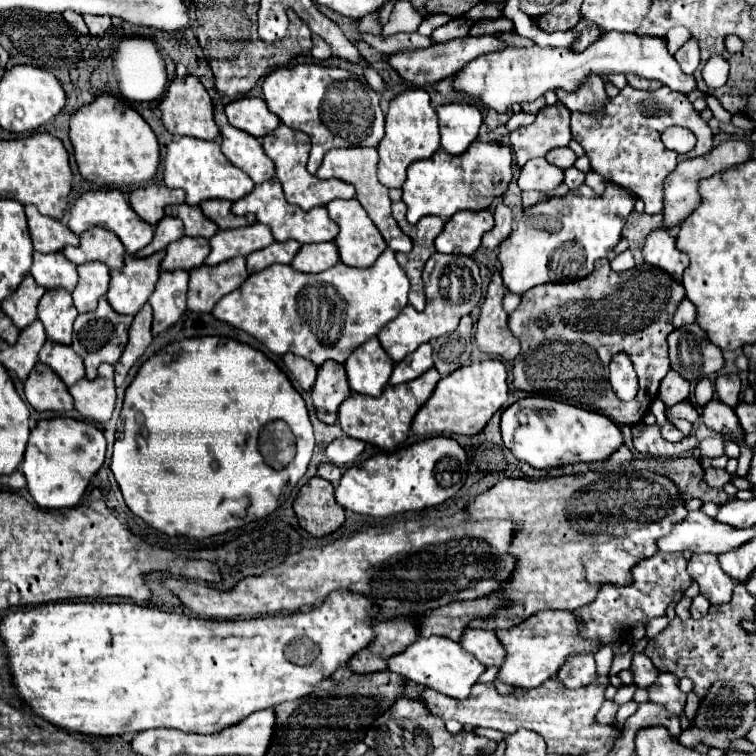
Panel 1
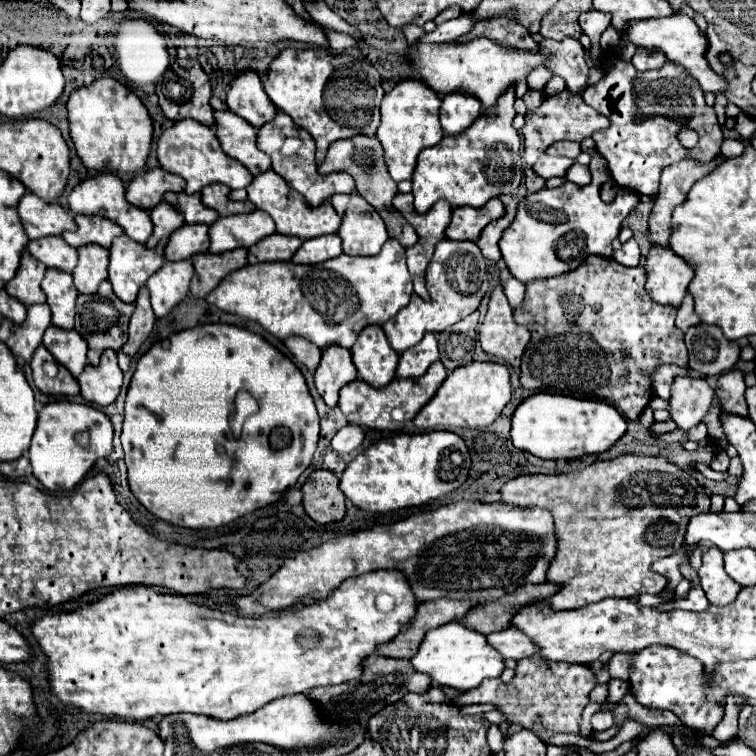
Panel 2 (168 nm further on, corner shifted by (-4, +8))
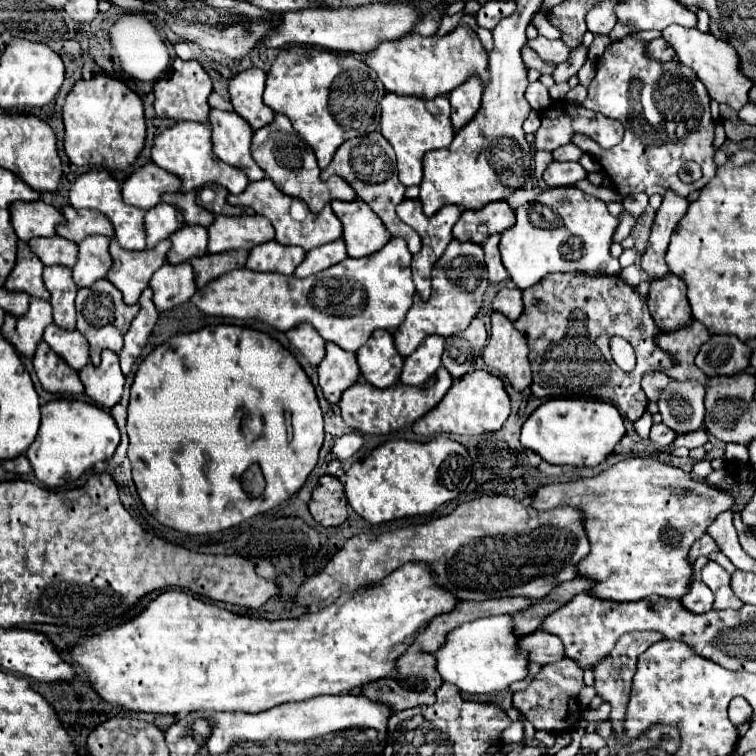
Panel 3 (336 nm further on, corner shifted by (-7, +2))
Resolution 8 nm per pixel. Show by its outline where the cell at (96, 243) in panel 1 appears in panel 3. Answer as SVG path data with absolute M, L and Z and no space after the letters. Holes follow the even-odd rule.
M65 206L63 210L65 224L59 224L55 230L61 238L67 238L71 242L79 242L85 236L101 234L107 238L113 238L113 228L107 216L95 210L75 210L73 206Z

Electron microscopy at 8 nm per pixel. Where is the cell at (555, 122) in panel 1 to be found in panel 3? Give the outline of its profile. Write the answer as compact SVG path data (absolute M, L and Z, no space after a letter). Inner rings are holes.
M557 100L547 112L541 114L541 128L535 132L535 148L537 150L555 150L559 146L569 144L575 134L585 134L585 136L593 138L595 142L599 142L603 148L611 148L623 140L625 128L621 122L611 120L611 118L597 114L597 112L585 110L579 104L573 104L567 100Z

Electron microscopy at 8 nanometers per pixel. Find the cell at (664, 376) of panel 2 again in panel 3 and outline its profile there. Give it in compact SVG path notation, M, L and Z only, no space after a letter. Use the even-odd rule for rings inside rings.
M651 372L647 376L643 376L643 392L647 396L649 402L657 402L659 394L663 392L665 384L669 384L671 378L667 378L663 372Z

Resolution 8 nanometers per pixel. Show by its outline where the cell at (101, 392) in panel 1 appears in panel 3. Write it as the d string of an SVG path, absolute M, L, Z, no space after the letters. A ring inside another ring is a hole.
M103 350L101 364L93 366L87 364L79 378L85 386L85 394L99 406L111 408L121 400L125 376L119 368L119 358L111 350Z

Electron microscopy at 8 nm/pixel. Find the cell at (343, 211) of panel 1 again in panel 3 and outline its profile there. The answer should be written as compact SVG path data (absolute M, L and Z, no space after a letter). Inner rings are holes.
M333 200L331 206L343 224L343 240L351 258L363 258L367 254L373 254L389 242L391 234L387 232L379 216L361 200Z

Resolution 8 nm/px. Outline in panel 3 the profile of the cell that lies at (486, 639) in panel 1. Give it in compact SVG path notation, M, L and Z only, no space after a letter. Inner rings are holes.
M537 630L537 632L521 638L521 648L527 648L529 660L539 662L539 664L551 664L551 662L565 658L563 642L559 640L559 636L547 632L547 630Z

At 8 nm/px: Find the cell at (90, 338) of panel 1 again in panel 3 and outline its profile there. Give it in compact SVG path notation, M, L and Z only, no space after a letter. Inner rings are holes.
M101 278L87 288L79 288L77 298L75 298L75 306L77 306L77 330L83 332L89 340L93 366L99 364L101 352L105 348L113 350L113 352L119 352L123 348L123 334L127 332L131 320L139 312L139 304L131 304L131 306L125 304L121 292L107 278Z

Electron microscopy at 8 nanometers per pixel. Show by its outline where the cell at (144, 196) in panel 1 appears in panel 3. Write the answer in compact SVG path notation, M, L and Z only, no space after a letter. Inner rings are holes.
M149 162L141 168L135 168L127 176L121 192L123 192L123 202L141 210L149 210L155 204L159 204L161 194L179 192L179 186L181 180L175 174L165 172L157 164Z

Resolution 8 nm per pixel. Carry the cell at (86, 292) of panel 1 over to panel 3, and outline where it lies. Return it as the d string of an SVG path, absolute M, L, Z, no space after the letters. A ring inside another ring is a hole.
M87 236L79 242L77 264L73 266L73 280L77 286L89 286L99 278L105 278L113 260L109 256L107 236Z

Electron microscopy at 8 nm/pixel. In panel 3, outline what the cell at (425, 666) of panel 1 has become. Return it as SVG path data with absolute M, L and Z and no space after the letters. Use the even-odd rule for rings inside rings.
M509 614L479 618L455 628L455 632L447 636L447 644L439 648L435 658L441 678L459 686L467 694L501 692L513 682L523 680L529 666L527 650L519 648L519 636L515 636L513 618Z

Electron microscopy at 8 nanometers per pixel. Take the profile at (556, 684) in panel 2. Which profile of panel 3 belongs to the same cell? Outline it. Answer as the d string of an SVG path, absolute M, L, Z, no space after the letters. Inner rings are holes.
M563 658L559 662L543 666L543 670L537 674L537 678L529 684L527 690L515 692L513 704L521 714L527 716L527 720L535 726L535 730L545 730L559 736L559 734L569 732L571 726L579 720L577 694L581 692L583 686L585 686L583 668L571 658Z

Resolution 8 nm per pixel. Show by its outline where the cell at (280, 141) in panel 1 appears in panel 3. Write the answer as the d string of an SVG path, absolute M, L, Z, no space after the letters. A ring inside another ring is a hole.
M275 114L275 120L271 124L255 130L253 142L251 142L251 156L259 164L259 168L267 174L267 178L273 180L283 194L303 200L311 212L319 212L325 204L333 200L345 200L345 202L357 200L355 190L343 178L331 176L329 182L323 182L319 178L319 166L311 148L301 144L299 134L293 130L285 114ZM291 152L293 152L293 158L291 158Z

